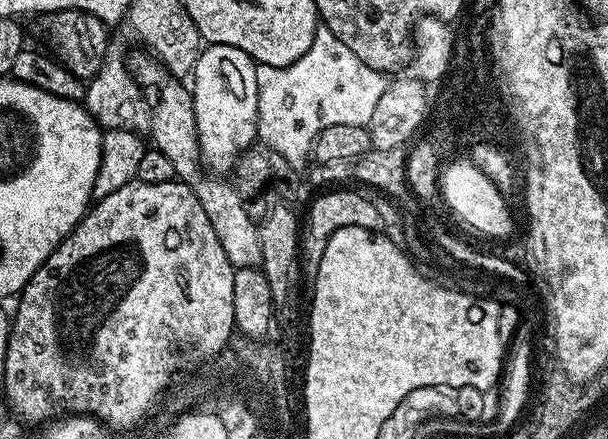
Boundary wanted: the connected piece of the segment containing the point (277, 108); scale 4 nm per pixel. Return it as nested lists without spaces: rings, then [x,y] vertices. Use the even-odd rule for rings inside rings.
[[[322,26],[317,27],[310,50],[298,62],[285,68],[257,64],[256,81],[260,91],[256,119],[259,143],[277,151],[292,170],[309,163],[314,130],[335,124],[367,125],[386,87],[385,73],[366,66],[358,54]]]

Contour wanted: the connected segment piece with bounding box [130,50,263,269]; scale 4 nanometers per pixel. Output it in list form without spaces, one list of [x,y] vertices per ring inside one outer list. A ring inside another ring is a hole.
[[[140,50],[140,53],[133,58],[130,71],[136,77],[136,83],[140,85],[145,101],[151,105],[151,143],[162,154],[166,154],[170,162],[174,162],[176,179],[190,186],[198,202],[202,202],[202,210],[206,210],[206,218],[210,218],[210,226],[214,226],[214,234],[218,234],[218,242],[222,242],[222,250],[226,250],[226,258],[230,258],[232,267],[235,269],[257,267],[263,261],[262,246],[257,225],[254,220],[252,224],[251,218],[248,217],[249,205],[227,179],[207,171],[202,163],[198,126],[189,85],[185,81],[183,84],[180,81],[183,79],[177,78],[155,55],[144,50]]]

